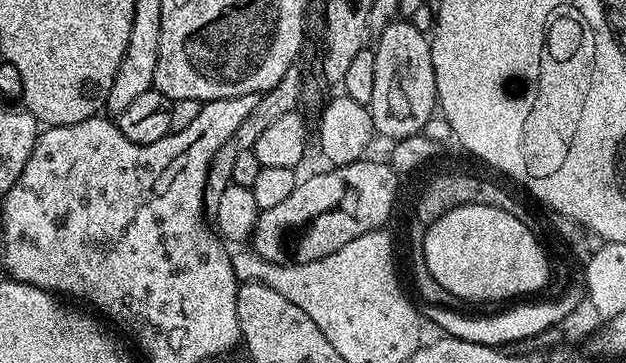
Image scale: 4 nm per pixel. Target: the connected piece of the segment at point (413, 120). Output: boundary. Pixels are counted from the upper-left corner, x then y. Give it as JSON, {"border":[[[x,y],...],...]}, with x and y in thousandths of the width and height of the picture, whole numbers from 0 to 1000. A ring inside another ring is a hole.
{"border":[[[634,52],[623,61],[620,72],[610,83],[599,105],[597,132],[601,149],[597,152],[597,262],[594,264],[594,287],[591,292],[594,306],[594,353],[602,369],[607,366],[613,377],[626,377],[628,391],[636,391],[645,377],[661,375],[665,369],[676,369],[684,353],[684,331],[690,322],[690,309],[695,314],[700,300],[700,281],[696,275],[696,220],[693,218],[693,174],[690,171],[690,127],[685,105],[674,85],[668,85],[668,74],[658,69],[657,55]]]}

